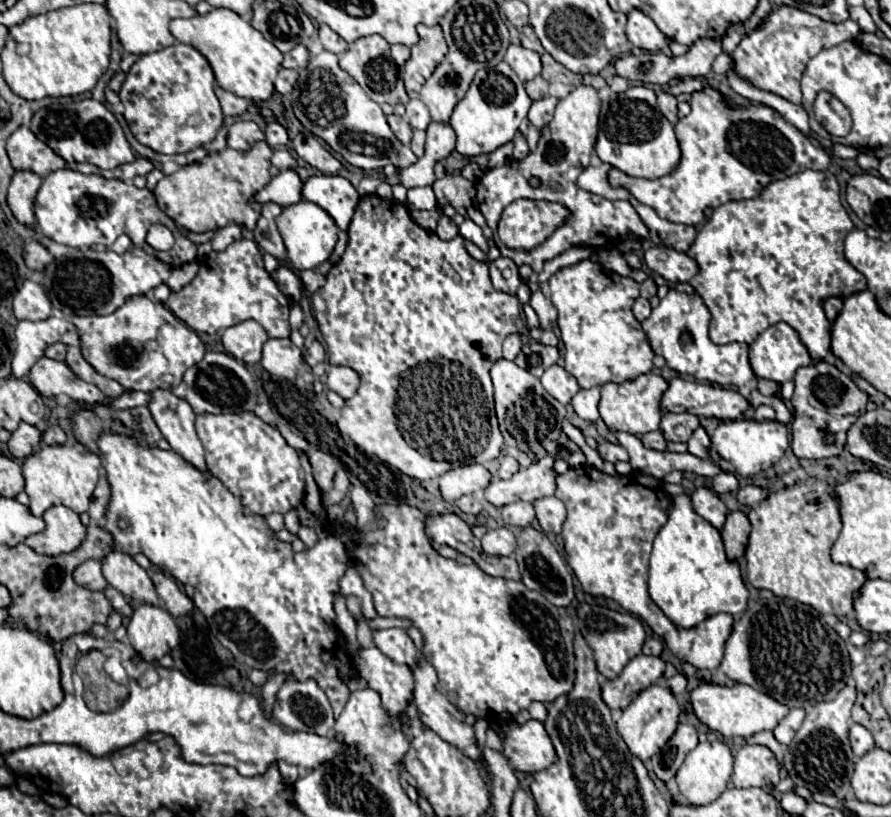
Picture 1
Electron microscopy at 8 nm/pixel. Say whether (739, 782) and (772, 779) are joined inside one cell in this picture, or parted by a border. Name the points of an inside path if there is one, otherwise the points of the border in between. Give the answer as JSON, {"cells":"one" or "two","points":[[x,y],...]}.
{"cells":"one","points":[[755,774]]}

